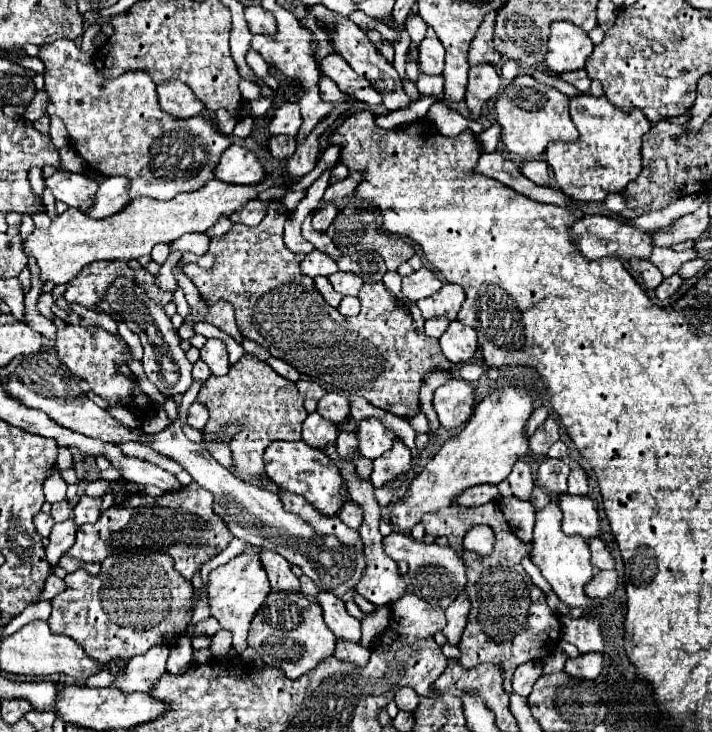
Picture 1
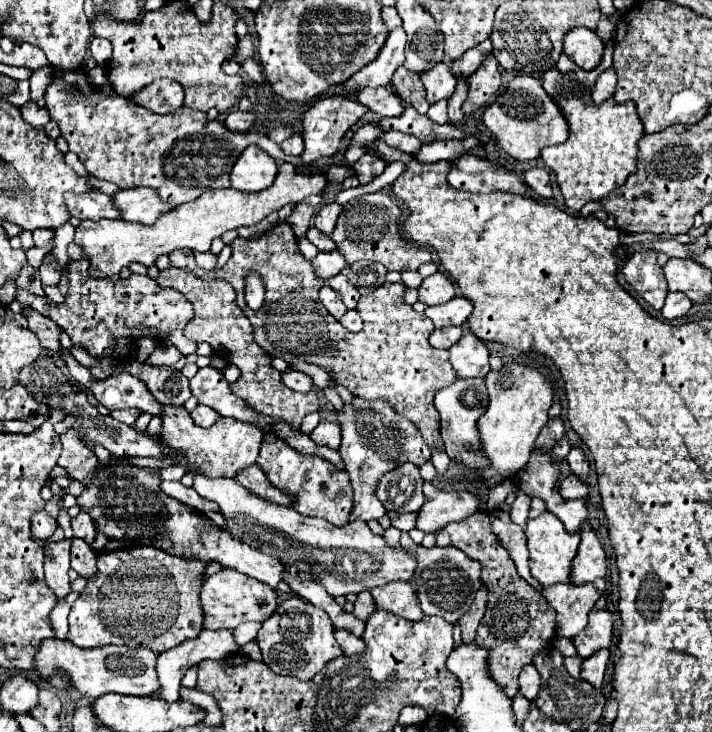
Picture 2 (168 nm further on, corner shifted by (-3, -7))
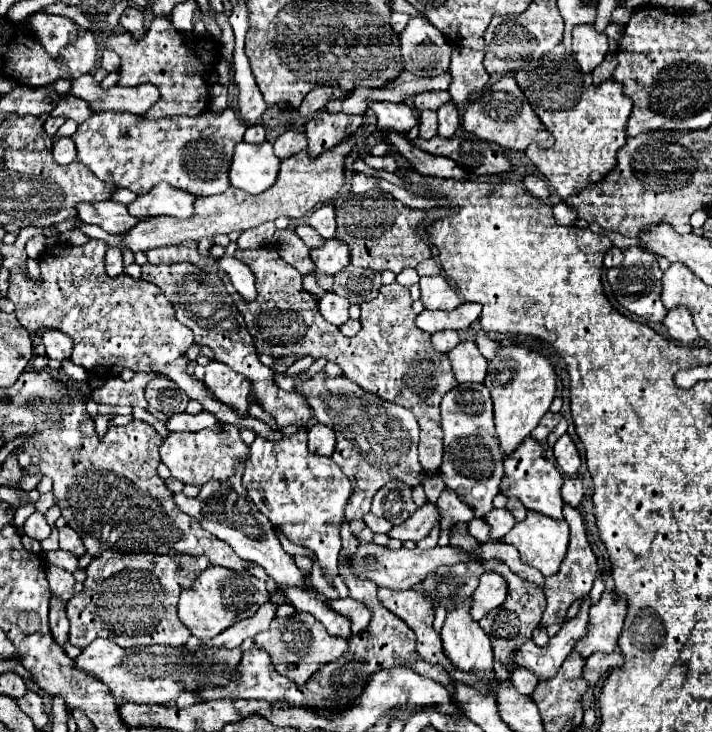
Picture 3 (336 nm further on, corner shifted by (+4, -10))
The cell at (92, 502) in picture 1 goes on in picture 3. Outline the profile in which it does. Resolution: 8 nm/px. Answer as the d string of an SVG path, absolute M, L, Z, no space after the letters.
M62 527L60 529L60 549L66 549L66 551L74 551L74 555L82 555L86 549L84 549L84 543L80 539L80 535L72 529L72 527Z

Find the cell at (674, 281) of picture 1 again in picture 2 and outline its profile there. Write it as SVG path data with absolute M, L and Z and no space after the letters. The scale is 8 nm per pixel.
M673 292L673 294L667 294L667 300L665 300L665 306L661 310L661 314L669 320L675 320L675 318L683 318L687 316L687 312L691 310L691 300L681 294L681 292Z

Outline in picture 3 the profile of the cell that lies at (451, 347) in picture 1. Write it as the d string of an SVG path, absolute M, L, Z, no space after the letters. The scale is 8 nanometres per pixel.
M460 341L450 353L448 353L454 377L458 383L482 383L486 377L486 359L480 355L476 343L472 341Z

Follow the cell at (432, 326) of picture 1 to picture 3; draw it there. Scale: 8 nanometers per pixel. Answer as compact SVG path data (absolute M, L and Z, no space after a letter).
M438 331L432 335L432 347L438 353L448 353L458 343L460 343L460 335L456 331Z

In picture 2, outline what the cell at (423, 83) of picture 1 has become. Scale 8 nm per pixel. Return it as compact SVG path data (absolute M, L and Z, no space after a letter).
M441 100L441 102L435 102L431 104L429 112L427 112L429 120L433 120L435 124L447 124L447 100Z

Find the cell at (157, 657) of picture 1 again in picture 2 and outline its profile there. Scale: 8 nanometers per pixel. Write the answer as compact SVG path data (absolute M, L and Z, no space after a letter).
M201 630L201 634L193 640L187 640L185 644L179 644L177 648L165 650L159 654L157 660L157 676L159 676L159 698L167 702L177 702L179 700L179 690L181 690L181 678L183 674L191 668L197 666L201 660L223 660L225 656L235 656L239 652L239 644L235 642L233 630Z

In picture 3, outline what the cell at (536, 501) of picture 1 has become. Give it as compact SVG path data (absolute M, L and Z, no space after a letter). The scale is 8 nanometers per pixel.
M510 497L508 499L508 503L506 503L506 509L510 509L512 513L514 513L514 517L516 517L516 521L524 521L526 519L526 507L518 501L518 499L514 499L514 497Z

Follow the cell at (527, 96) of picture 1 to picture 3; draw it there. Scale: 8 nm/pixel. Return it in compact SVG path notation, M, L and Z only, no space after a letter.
M510 75L496 81L486 95L482 95L480 99L466 105L462 125L468 133L476 135L478 139L496 143L496 145L512 149L512 151L526 151L526 147L530 143L536 143L536 145L548 149L554 143L550 131L540 123L538 115L534 113L534 109L528 103L526 95L522 93L518 83Z

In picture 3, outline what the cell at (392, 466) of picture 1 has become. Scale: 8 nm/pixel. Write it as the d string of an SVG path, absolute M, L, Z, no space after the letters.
M390 481L372 499L372 513L388 519L392 525L404 523L416 505L412 501L412 489L404 481Z

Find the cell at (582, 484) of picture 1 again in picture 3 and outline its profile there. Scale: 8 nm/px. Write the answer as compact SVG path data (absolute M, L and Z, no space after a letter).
M562 435L556 441L556 445L554 445L554 457L556 457L558 467L568 477L572 477L580 469L580 465L582 465L582 459L578 455L578 449L576 449L576 445L572 443L572 439L568 435Z

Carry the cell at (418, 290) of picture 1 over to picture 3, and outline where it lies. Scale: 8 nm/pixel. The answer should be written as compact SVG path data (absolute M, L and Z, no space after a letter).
M440 275L420 277L420 301L426 309L454 309L464 303L450 283Z

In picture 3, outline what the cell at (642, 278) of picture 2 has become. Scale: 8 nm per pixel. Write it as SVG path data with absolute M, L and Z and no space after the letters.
M628 247L628 249L624 249L624 263L620 267L608 269L606 277L608 277L608 283L610 283L618 303L624 309L628 309L630 313L634 313L638 317L644 317L650 323L658 323L658 321L662 321L666 317L668 309L660 301L662 271L658 267L658 261L656 261L654 253L642 251L640 247Z

